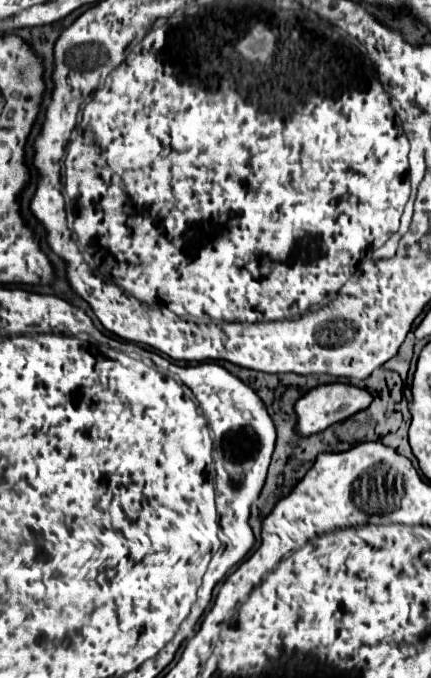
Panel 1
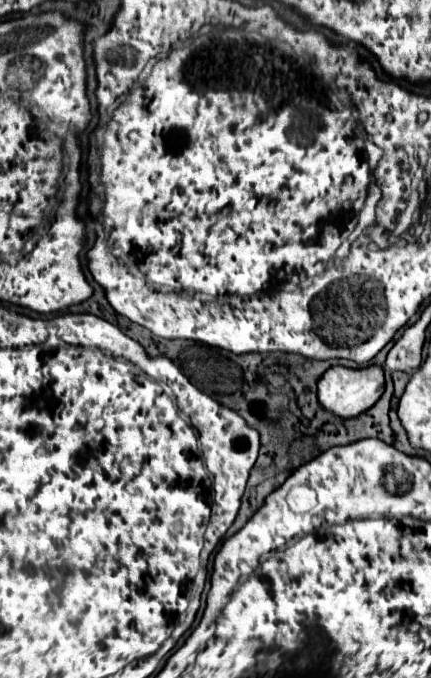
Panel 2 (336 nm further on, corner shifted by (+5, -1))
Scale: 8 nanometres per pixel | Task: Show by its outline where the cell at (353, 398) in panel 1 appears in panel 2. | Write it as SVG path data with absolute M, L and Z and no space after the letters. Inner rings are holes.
M330 367L318 381L320 405L342 419L354 419L360 413L368 411L380 399L382 393L384 393L384 373L380 367L366 367L366 369Z

